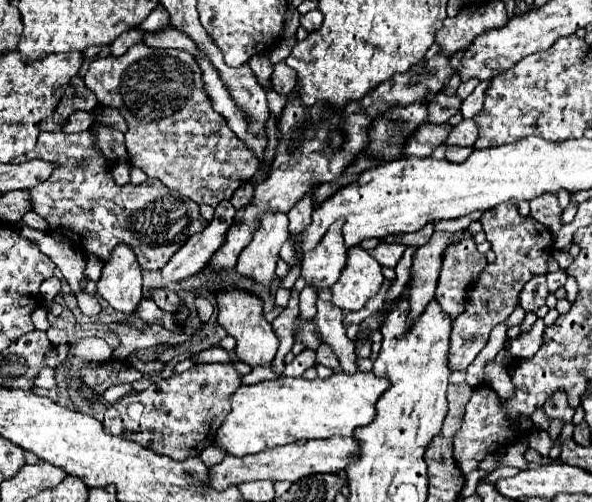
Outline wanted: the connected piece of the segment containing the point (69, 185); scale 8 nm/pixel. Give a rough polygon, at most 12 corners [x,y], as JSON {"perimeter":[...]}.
{"perimeter":[[91,129],[43,131],[19,161],[49,231],[157,271],[209,221],[157,179],[117,185]]}

